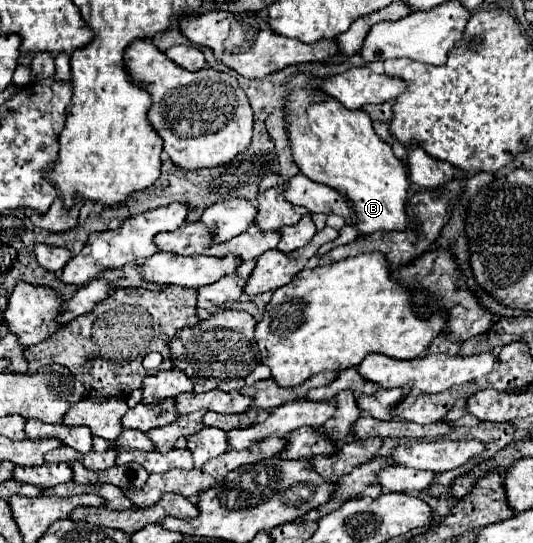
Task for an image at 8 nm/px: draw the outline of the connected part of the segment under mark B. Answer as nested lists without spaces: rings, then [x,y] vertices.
[[[309,74],[291,76],[285,96],[285,106],[291,112],[291,148],[299,170],[309,180],[341,192],[341,196],[351,202],[351,220],[361,234],[411,228],[411,218],[405,212],[409,192],[407,166],[397,160],[391,146],[375,134],[367,112],[347,110],[327,96],[319,104],[311,102],[309,96],[321,90],[311,88],[309,80]]]

